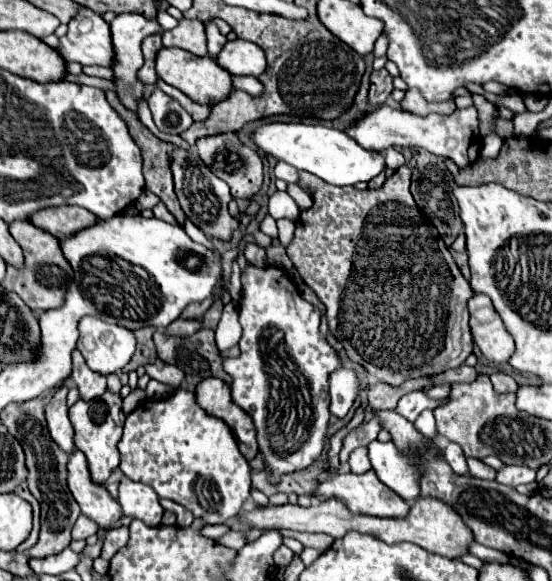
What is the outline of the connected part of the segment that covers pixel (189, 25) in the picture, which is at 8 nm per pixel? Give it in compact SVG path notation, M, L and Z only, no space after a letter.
M180 19L178 27L162 33L164 47L178 47L186 49L194 55L206 55L206 29L202 21L188 21Z

